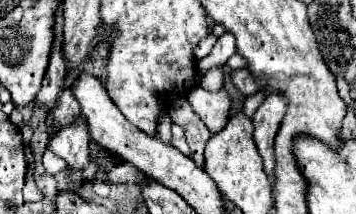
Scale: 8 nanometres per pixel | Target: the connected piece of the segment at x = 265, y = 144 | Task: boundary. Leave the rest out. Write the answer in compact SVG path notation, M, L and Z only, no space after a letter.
M267 94L263 104L257 108L257 112L251 118L255 126L253 142L263 158L265 174L269 176L271 182L273 182L273 164L275 164L273 138L277 136L285 110L287 110L287 98L283 98L283 94Z

